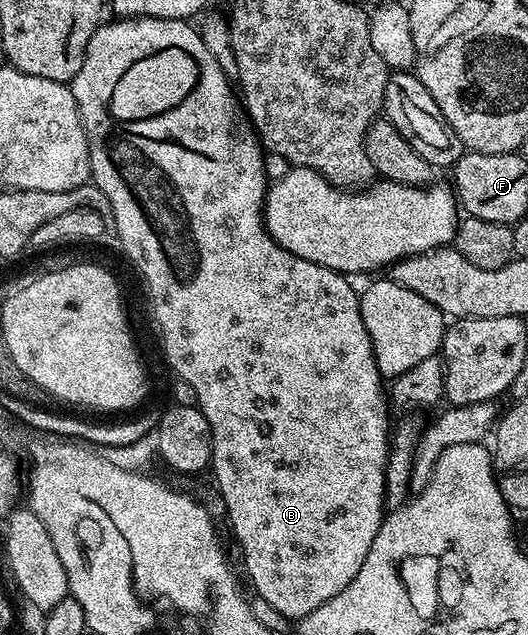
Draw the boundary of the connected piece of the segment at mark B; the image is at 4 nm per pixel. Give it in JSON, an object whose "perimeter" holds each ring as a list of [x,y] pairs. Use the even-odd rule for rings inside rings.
{"perimeter":[[[119,17],[119,18],[117,18],[117,19],[110,19],[110,22],[108,22],[108,21],[109,21],[109,20],[107,20],[107,21],[106,21],[106,22],[105,22],[105,23],[102,23],[102,24],[99,24],[99,26],[98,26],[98,30],[96,30],[96,31],[95,31],[95,33],[94,33],[94,34],[93,34],[93,35],[92,35],[92,39],[88,39],[88,47],[87,47],[87,48],[86,48],[86,54],[85,54],[85,55],[84,55],[84,59],[83,59],[83,60],[82,60],[82,62],[81,62],[81,63],[80,63],[80,71],[76,71],[76,75],[75,75],[75,76],[74,76],[74,80],[73,80],[73,81],[71,81],[71,82],[69,82],[69,87],[70,87],[70,90],[71,90],[71,91],[72,91],[72,95],[73,95],[73,96],[74,96],[74,98],[75,98],[75,99],[76,99],[76,107],[77,107],[77,108],[78,108],[78,114],[79,114],[79,115],[80,115],[80,119],[81,119],[81,120],[82,120],[82,126],[83,126],[83,127],[84,127],[84,131],[85,131],[85,132],[86,132],[86,138],[87,138],[87,139],[88,139],[88,155],[89,155],[89,156],[90,156],[90,181],[91,181],[91,182],[92,182],[92,183],[93,183],[93,185],[95,185],[95,186],[96,186],[96,188],[98,188],[98,189],[99,189],[99,190],[100,190],[100,191],[104,191],[104,199],[108,199],[108,203],[109,203],[109,204],[110,204],[110,206],[111,206],[111,207],[112,207],[112,219],[113,219],[113,220],[114,220],[114,224],[113,224],[113,226],[112,226],[112,229],[113,229],[113,232],[114,232],[114,231],[116,231],[116,232],[118,232],[118,241],[119,241],[119,243],[120,243],[120,244],[122,244],[122,249],[123,249],[123,251],[124,251],[124,252],[126,252],[126,253],[127,253],[127,255],[128,255],[128,256],[130,256],[130,261],[131,261],[131,263],[132,263],[132,264],[134,264],[134,265],[135,265],[135,267],[136,267],[136,268],[138,268],[138,269],[139,269],[139,271],[140,271],[140,272],[142,272],[142,277],[143,277],[143,279],[144,279],[144,280],[146,280],[146,285],[147,285],[147,287],[148,287],[148,288],[150,288],[150,297],[151,297],[151,299],[152,299],[152,300],[154,300],[154,321],[155,321],[155,323],[156,323],[156,324],[158,324],[158,333],[159,333],[159,335],[160,335],[160,336],[162,336],[162,349],[163,349],[163,351],[164,351],[164,352],[166,352],[166,361],[167,361],[167,363],[168,363],[168,364],[170,364],[170,365],[171,365],[171,367],[172,367],[172,368],[174,368],[174,369],[175,369],[175,371],[176,371],[176,372],[178,372],[178,374],[177,374],[177,376],[178,376],[178,377],[179,377],[179,378],[181,378],[181,380],[184,380],[184,381],[187,381],[187,382],[188,382],[188,383],[192,383],[192,387],[196,387],[196,399],[197,399],[197,400],[198,400],[198,404],[197,404],[197,406],[198,406],[198,408],[199,408],[199,409],[201,409],[201,410],[202,410],[202,414],[203,414],[203,415],[204,415],[204,419],[208,419],[208,423],[209,423],[209,424],[210,424],[210,430],[211,430],[211,431],[212,431],[212,474],[213,474],[213,473],[214,473],[214,481],[215,481],[215,483],[216,483],[216,484],[218,484],[218,493],[219,493],[219,495],[220,495],[220,496],[222,496],[222,501],[223,501],[223,503],[224,503],[224,504],[226,504],[226,517],[227,517],[227,519],[228,519],[228,520],[230,520],[230,529],[231,529],[231,531],[232,531],[232,532],[234,532],[234,537],[235,537],[235,539],[236,539],[236,540],[238,540],[238,549],[239,549],[239,551],[240,551],[240,552],[242,552],[242,565],[243,565],[243,567],[244,567],[244,568],[246,568],[246,577],[247,577],[247,579],[248,579],[248,580],[250,580],[250,581],[251,581],[251,583],[252,583],[252,584],[254,584],[254,589],[255,589],[255,591],[256,591],[256,592],[258,592],[258,593],[259,593],[259,595],[260,595],[260,596],[262,596],[262,601],[263,601],[263,603],[264,603],[264,604],[266,604],[266,605],[267,605],[267,607],[268,607],[268,608],[270,608],[270,609],[275,609],[275,611],[276,611],[276,612],[278,612],[278,613],[279,613],[279,615],[280,615],[280,616],[282,616],[282,617],[291,617],[291,619],[297,619],[297,618],[300,618],[300,617],[306,617],[306,616],[308,616],[308,615],[309,615],[309,614],[310,614],[310,613],[311,613],[311,612],[312,612],[312,611],[316,611],[316,607],[324,607],[324,603],[328,603],[328,599],[332,599],[332,598],[333,598],[333,597],[335,597],[335,596],[336,596],[336,595],[340,595],[340,591],[344,591],[344,587],[348,587],[348,583],[352,583],[352,579],[356,579],[356,571],[360,571],[360,567],[364,567],[364,559],[368,559],[368,550],[369,550],[369,549],[371,549],[371,547],[372,547],[372,539],[376,539],[376,535],[377,535],[377,534],[378,534],[378,532],[379,532],[379,531],[380,531],[380,527],[381,527],[381,526],[382,526],[382,519],[383,519],[383,516],[384,516],[384,506],[385,506],[385,503],[386,503],[386,458],[387,458],[387,456],[388,456],[388,450],[389,450],[389,447],[390,447],[390,439],[391,439],[391,436],[392,436],[392,433],[391,433],[391,429],[392,429],[392,420],[391,420],[391,421],[390,421],[390,417],[389,417],[389,415],[388,415],[388,414],[386,414],[386,409],[387,409],[387,410],[388,410],[388,393],[387,393],[387,390],[386,390],[386,389],[385,389],[385,388],[384,388],[384,378],[383,378],[383,376],[382,376],[382,372],[380,372],[380,370],[378,370],[378,368],[377,368],[377,367],[376,367],[376,359],[375,359],[375,358],[374,358],[374,352],[373,352],[373,351],[372,351],[372,339],[368,339],[368,327],[364,327],[364,319],[363,319],[363,318],[362,318],[362,316],[361,316],[361,315],[360,315],[360,293],[359,293],[359,290],[358,290],[358,289],[357,289],[357,288],[356,288],[356,289],[355,289],[355,290],[354,290],[354,289],[353,289],[353,287],[352,287],[352,286],[350,286],[350,285],[349,285],[349,283],[348,283],[348,282],[346,282],[346,281],[349,281],[349,280],[347,280],[347,278],[346,278],[346,277],[345,277],[345,276],[343,276],[343,274],[340,274],[340,273],[337,273],[337,272],[336,272],[336,271],[332,271],[332,270],[331,270],[331,269],[329,269],[329,268],[328,268],[328,267],[320,267],[320,266],[319,266],[319,265],[317,265],[317,264],[316,264],[316,263],[312,263],[312,262],[311,262],[311,261],[309,261],[309,260],[308,260],[308,259],[300,259],[300,258],[299,258],[299,257],[297,257],[297,256],[296,256],[296,255],[292,255],[292,251],[284,251],[284,250],[283,250],[283,249],[281,249],[281,248],[280,248],[280,246],[278,246],[278,245],[277,245],[277,244],[276,244],[276,242],[274,242],[274,240],[273,240],[273,239],[272,239],[272,235],[268,235],[268,231],[267,231],[267,230],[266,230],[266,223],[265,223],[265,221],[263,221],[263,219],[262,219],[262,206],[263,206],[263,205],[265,205],[265,203],[266,203],[266,190],[267,190],[267,188],[268,188],[268,182],[267,182],[267,180],[266,180],[266,172],[265,172],[265,171],[264,171],[264,150],[263,150],[263,148],[262,148],[262,146],[261,146],[261,144],[260,144],[260,142],[259,142],[259,140],[258,140],[258,138],[257,138],[257,136],[255,136],[255,134],[254,134],[254,133],[253,133],[253,132],[251,132],[251,130],[250,130],[250,129],[249,129],[249,128],[246,128],[246,129],[247,129],[247,130],[246,130],[246,129],[242,129],[242,130],[240,130],[240,129],[239,129],[239,127],[238,127],[238,113],[239,113],[239,117],[240,117],[240,109],[239,109],[239,106],[238,106],[238,109],[237,109],[237,107],[236,107],[236,106],[234,106],[234,99],[235,99],[235,103],[236,103],[236,93],[235,93],[235,90],[234,90],[234,93],[233,93],[233,91],[232,91],[232,90],[230,90],[230,85],[232,85],[232,81],[231,81],[231,78],[229,78],[229,77],[226,77],[226,75],[225,75],[225,73],[224,73],[224,71],[222,71],[222,70],[221,70],[221,69],[220,69],[220,65],[219,65],[219,64],[218,64],[218,63],[217,63],[217,60],[216,60],[216,59],[214,59],[214,58],[213,58],[213,55],[212,55],[212,52],[211,52],[211,51],[208,51],[208,47],[206,47],[206,46],[205,46],[205,45],[204,45],[204,39],[203,39],[203,38],[202,38],[202,37],[201,37],[201,35],[200,35],[200,33],[199,33],[199,30],[198,30],[198,29],[197,29],[197,28],[195,28],[195,26],[194,26],[194,29],[193,29],[193,27],[192,27],[192,26],[190,26],[190,25],[193,25],[193,24],[191,24],[191,22],[190,22],[190,21],[189,21],[189,20],[184,20],[184,21],[177,21],[177,20],[176,20],[176,19],[160,19],[160,18],[159,18],[159,17]]]}

